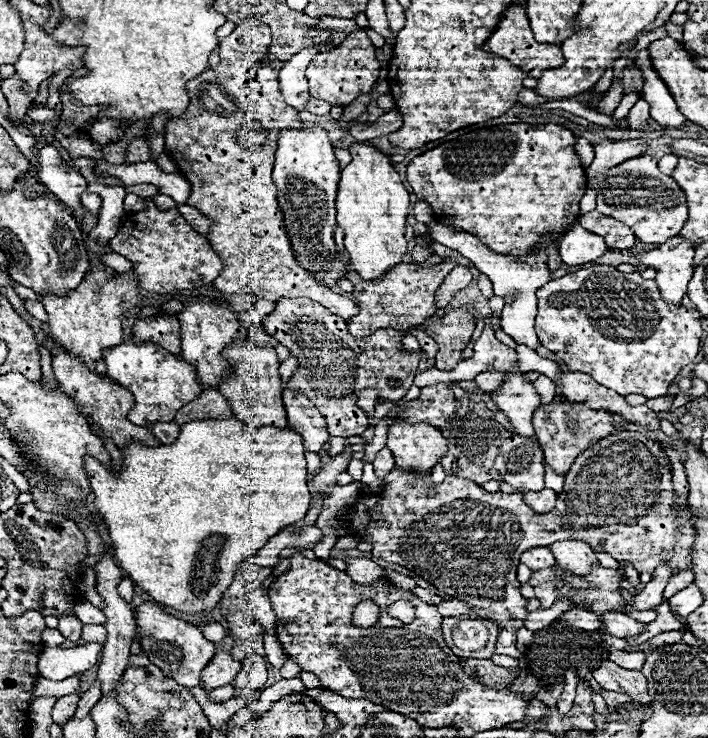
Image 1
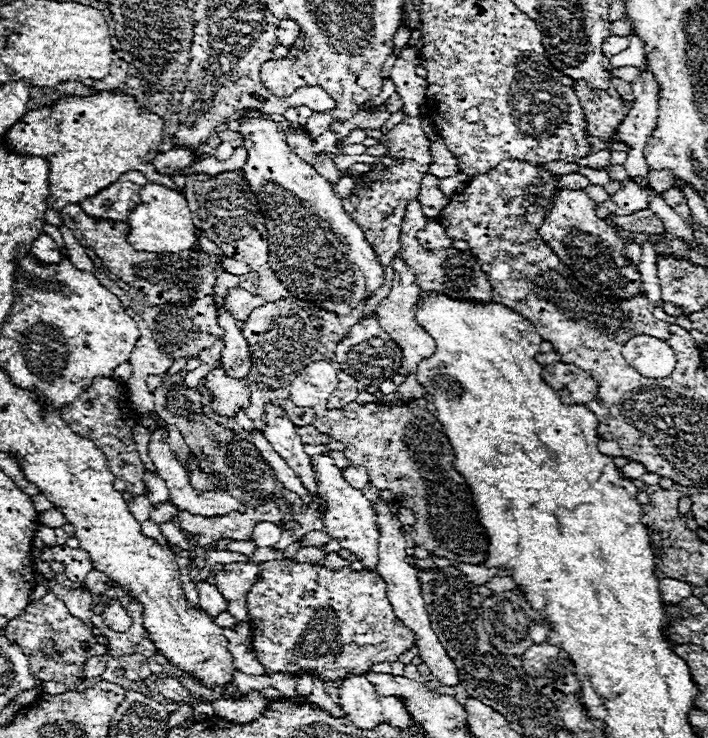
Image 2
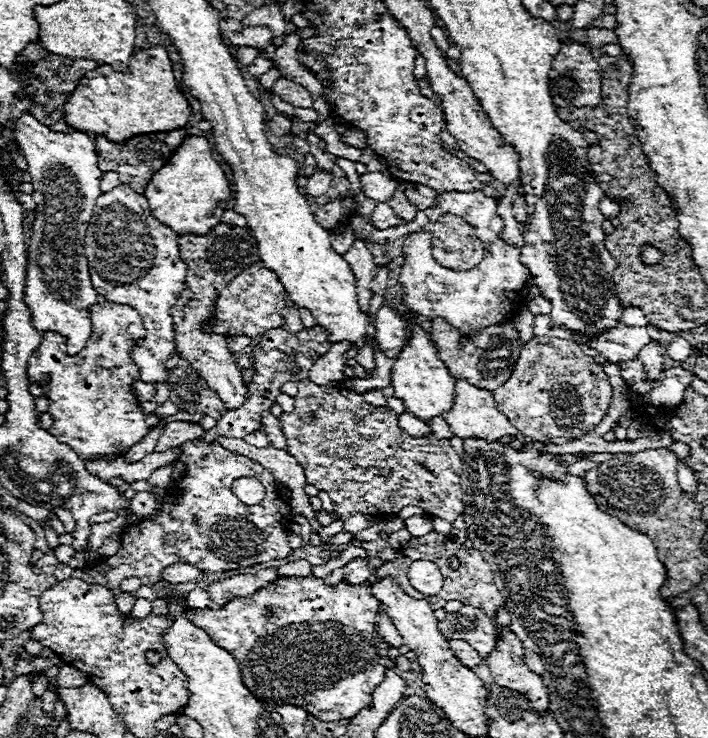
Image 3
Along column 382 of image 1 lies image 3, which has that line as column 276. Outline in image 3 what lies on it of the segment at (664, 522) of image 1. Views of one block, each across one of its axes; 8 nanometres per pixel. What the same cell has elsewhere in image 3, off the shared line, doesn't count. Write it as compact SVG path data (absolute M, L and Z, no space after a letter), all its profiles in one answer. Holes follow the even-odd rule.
M186 442L182 446L180 460L186 464L186 474L168 490L164 504L156 518L128 524L120 536L120 548L114 556L92 562L86 574L78 570L72 574L88 584L100 584L114 592L118 610L130 614L136 598L130 592L122 592L120 582L124 578L140 578L144 584L154 584L166 566L186 562L202 572L228 572L262 562L282 560L292 554L286 524L290 518L290 506L278 496L276 476L262 464L230 452L218 444ZM254 476L266 488L266 496L258 506L242 504L232 492L236 478Z

